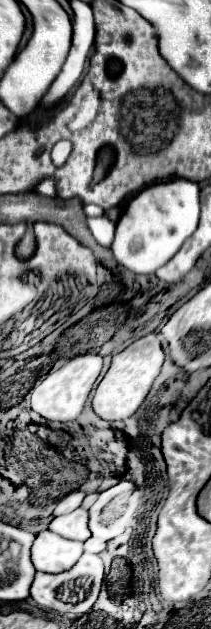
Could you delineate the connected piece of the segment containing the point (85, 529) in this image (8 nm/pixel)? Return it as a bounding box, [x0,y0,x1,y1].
[49,508,91,542]

